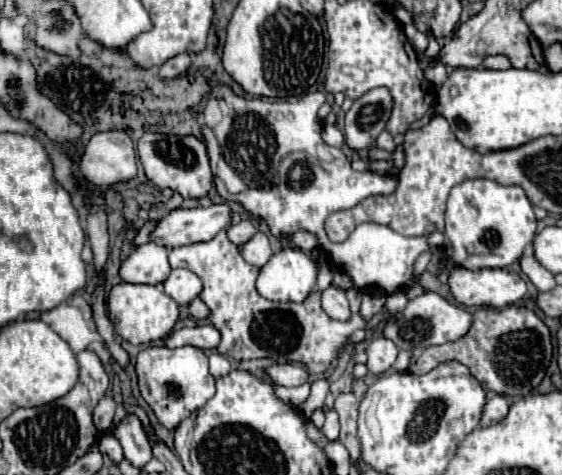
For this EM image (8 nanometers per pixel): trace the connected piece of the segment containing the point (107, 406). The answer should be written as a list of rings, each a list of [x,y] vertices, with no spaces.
[[[110,395],[102,397],[94,409],[94,425],[98,431],[108,431],[112,427],[114,411],[116,411],[116,401]]]

